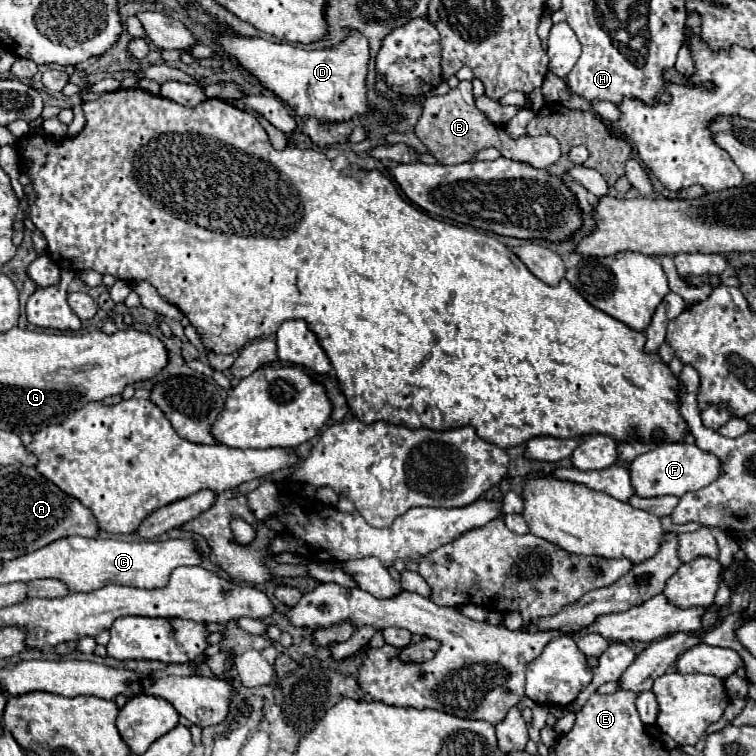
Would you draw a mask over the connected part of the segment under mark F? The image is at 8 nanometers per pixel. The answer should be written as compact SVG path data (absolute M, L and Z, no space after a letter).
M662 443L656 449L638 455L628 469L634 493L638 497L662 497L662 495L682 497L688 491L696 491L710 485L720 475L720 461L712 453L706 453L696 445Z

